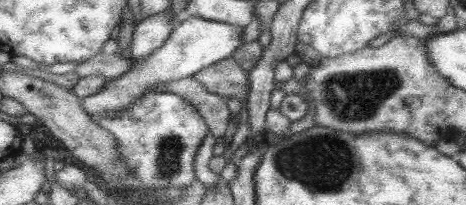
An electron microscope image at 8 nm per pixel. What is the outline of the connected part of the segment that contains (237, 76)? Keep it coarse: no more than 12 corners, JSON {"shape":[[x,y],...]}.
{"shape":[[232,58],[192,78],[225,99],[245,100],[249,76]]}

